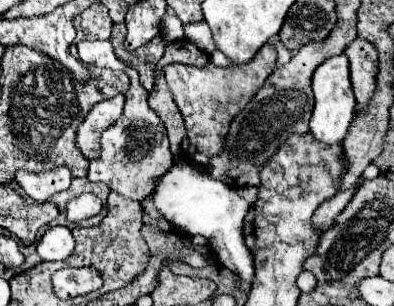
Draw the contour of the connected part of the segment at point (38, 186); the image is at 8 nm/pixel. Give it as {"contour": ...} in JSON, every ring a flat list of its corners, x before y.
{"contour":[[56,167,54,171,46,171,42,175,34,175,34,173,28,173,28,171,18,171,16,181,26,191,28,197,42,203,48,197,52,197,54,193,68,189,70,171,68,171,68,167]]}

